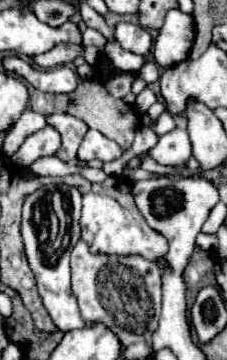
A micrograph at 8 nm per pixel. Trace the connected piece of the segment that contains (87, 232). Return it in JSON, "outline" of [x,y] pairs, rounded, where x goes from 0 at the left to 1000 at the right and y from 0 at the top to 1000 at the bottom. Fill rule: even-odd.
{"outline":[[[542,492],[480,497],[471,508],[419,508],[392,536],[366,542],[366,592],[357,592],[357,664],[392,681],[401,703],[507,703],[507,708],[630,708],[639,719],[700,719],[727,708],[736,664],[665,636],[639,603],[612,592],[577,514]]]}

